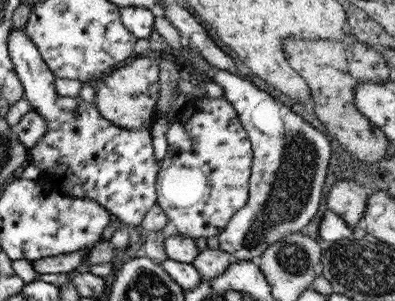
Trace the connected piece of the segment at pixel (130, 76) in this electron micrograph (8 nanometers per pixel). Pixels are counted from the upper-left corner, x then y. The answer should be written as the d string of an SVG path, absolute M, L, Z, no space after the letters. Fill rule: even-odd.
M147 53L142 57L136 57L120 68L113 69L111 72L104 74L103 77L91 83L95 90L94 106L95 109L113 125L123 129L149 129L155 121L154 105L158 96L158 58Z

